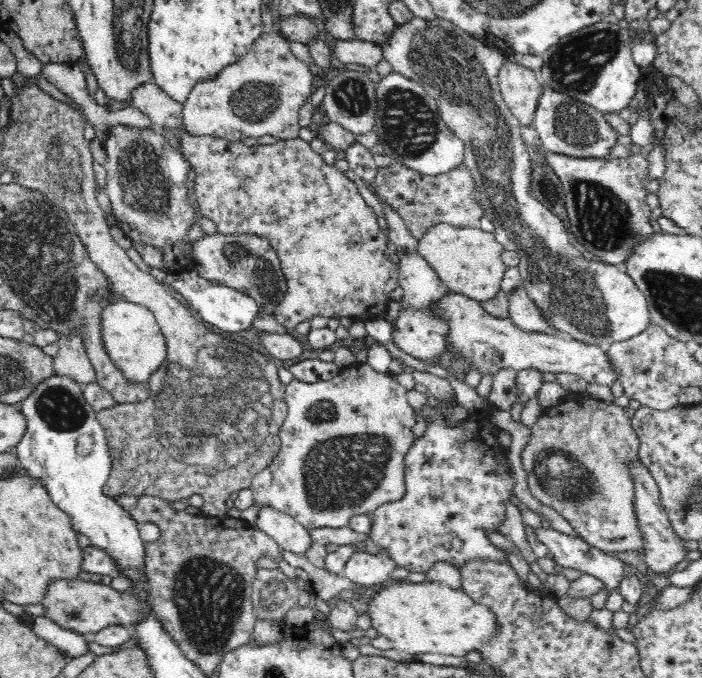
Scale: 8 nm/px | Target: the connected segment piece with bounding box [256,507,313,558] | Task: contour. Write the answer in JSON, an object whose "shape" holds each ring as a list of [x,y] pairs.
{"shape":[[[262,509],[256,520],[257,528],[270,536],[278,547],[306,558],[313,544],[310,531],[302,527],[295,518],[277,512]]]}

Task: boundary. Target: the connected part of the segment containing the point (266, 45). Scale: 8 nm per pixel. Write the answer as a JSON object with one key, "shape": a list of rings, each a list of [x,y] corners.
{"shape":[[[268,29],[255,40],[252,49],[245,56],[224,68],[216,76],[216,80],[204,80],[192,88],[182,106],[182,125],[192,137],[220,137],[232,142],[264,136],[272,136],[278,141],[295,140],[299,138],[301,129],[298,124],[300,108],[310,101],[317,83],[318,81],[314,81],[312,68],[296,58],[289,42],[281,34]]]}

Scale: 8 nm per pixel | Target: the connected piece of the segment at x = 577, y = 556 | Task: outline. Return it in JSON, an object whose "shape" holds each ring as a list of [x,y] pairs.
{"shape":[[[544,528],[534,530],[534,534],[554,554],[558,564],[590,574],[611,590],[617,589],[629,572],[628,566],[618,555],[594,549],[579,537]]]}

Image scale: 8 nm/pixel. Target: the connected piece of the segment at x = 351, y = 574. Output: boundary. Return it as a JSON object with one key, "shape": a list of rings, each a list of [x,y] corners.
{"shape":[[[363,550],[356,552],[348,562],[342,572],[353,583],[372,586],[384,583],[388,579],[390,572],[397,566],[387,557],[387,554],[370,555]]]}

